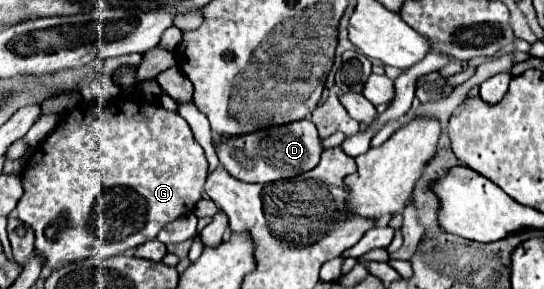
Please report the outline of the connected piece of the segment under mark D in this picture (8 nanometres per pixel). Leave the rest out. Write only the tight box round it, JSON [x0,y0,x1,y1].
[216,120,322,182]

